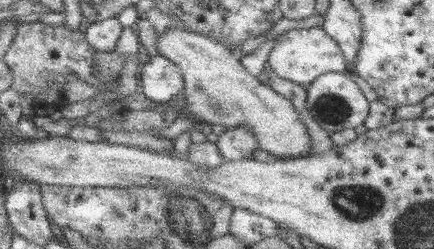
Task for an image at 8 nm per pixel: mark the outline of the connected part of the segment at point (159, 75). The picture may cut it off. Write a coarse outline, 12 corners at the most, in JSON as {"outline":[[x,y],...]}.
{"outline":[[162,54],[143,65],[141,87],[156,102],[185,89],[182,70]]}

